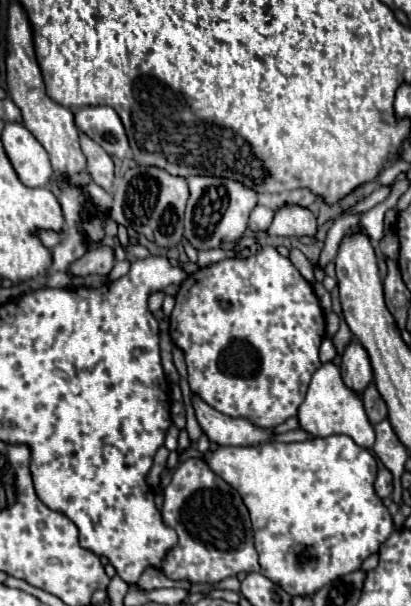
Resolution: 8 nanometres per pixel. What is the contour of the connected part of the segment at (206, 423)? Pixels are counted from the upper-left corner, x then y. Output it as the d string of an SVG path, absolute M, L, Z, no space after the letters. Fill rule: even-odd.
M191 394L191 402L199 424L211 442L217 442L221 446L251 446L271 440L271 434L267 430L257 428L243 418L229 418L217 412L197 394Z

